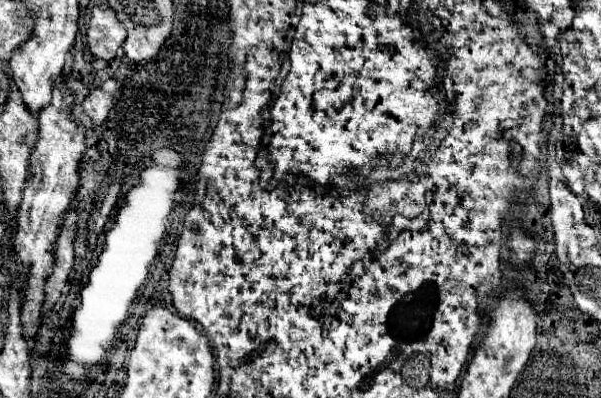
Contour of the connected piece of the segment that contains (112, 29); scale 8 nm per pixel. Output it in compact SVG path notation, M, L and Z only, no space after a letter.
M92 18L90 20L88 48L96 58L112 60L124 40L126 40L124 26L116 18Z

